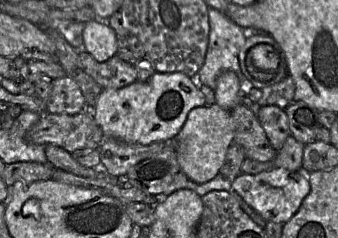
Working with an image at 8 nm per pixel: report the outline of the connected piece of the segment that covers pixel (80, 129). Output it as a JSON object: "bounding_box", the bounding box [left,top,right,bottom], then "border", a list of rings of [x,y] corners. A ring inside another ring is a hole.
{"bounding_box":[25,106,104,153],"border":[[[86,106],[84,111],[74,115],[43,113],[25,135],[25,140],[29,143],[52,144],[69,153],[81,149],[99,149],[104,138],[102,129],[95,122],[92,113],[88,113]]]}

